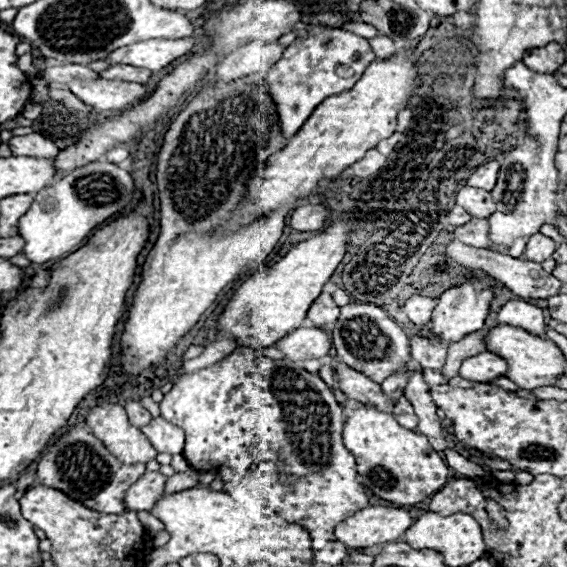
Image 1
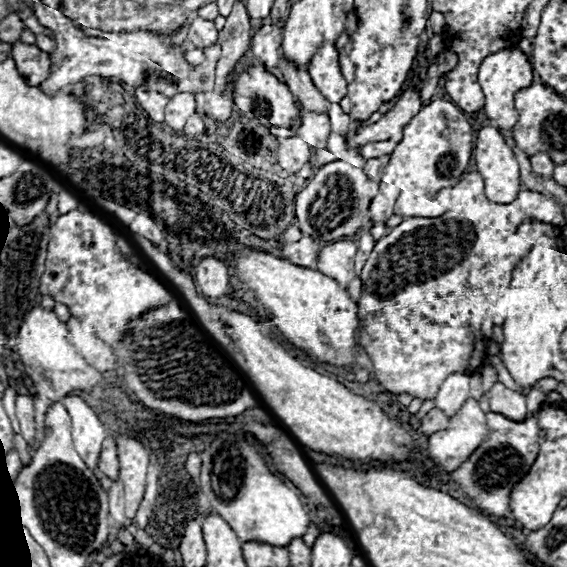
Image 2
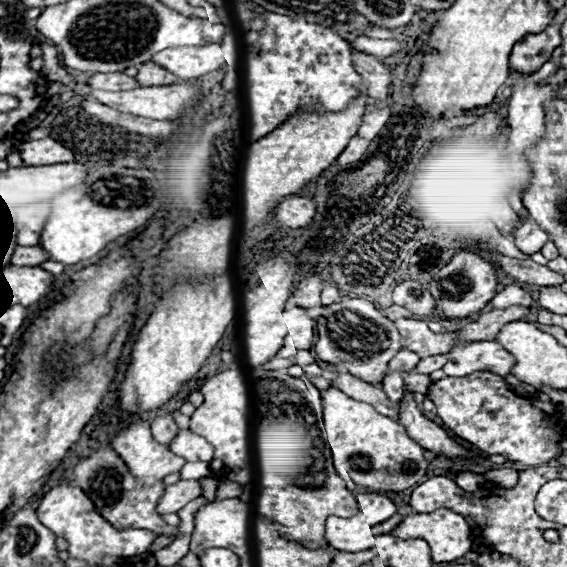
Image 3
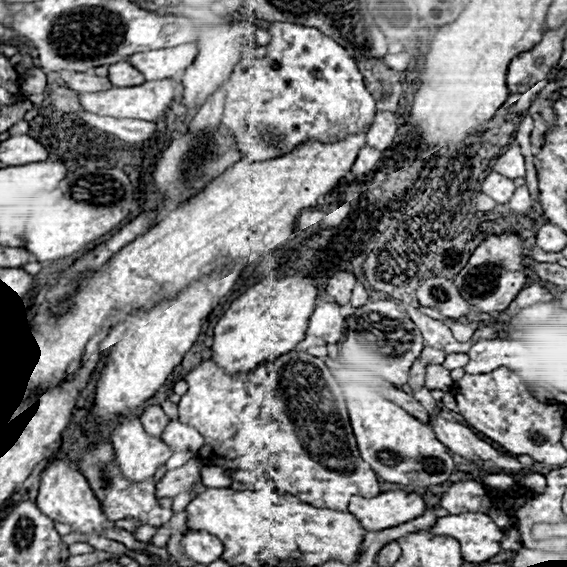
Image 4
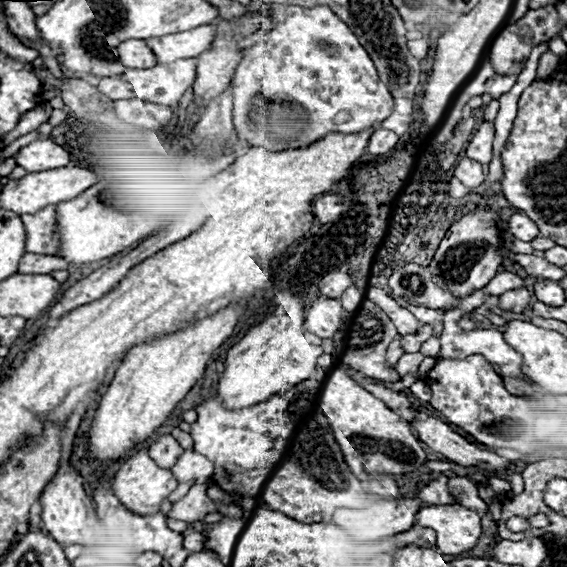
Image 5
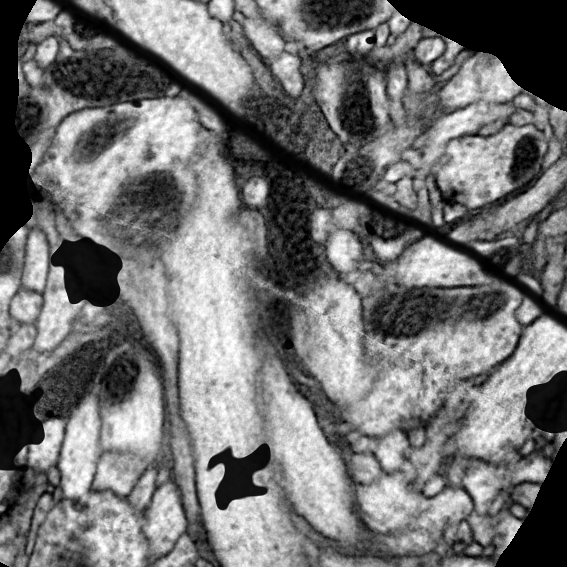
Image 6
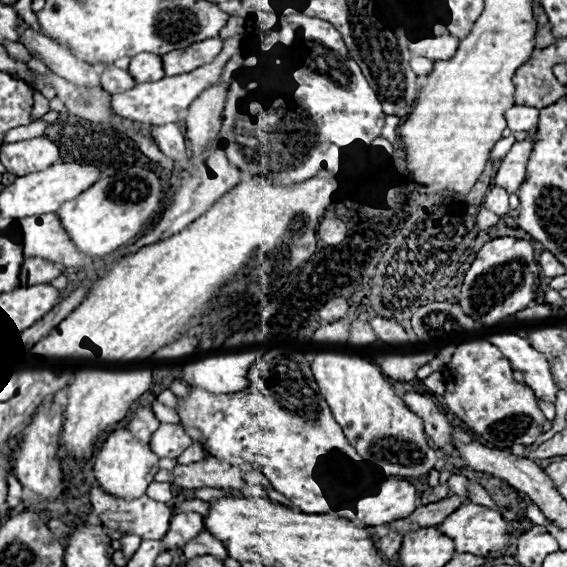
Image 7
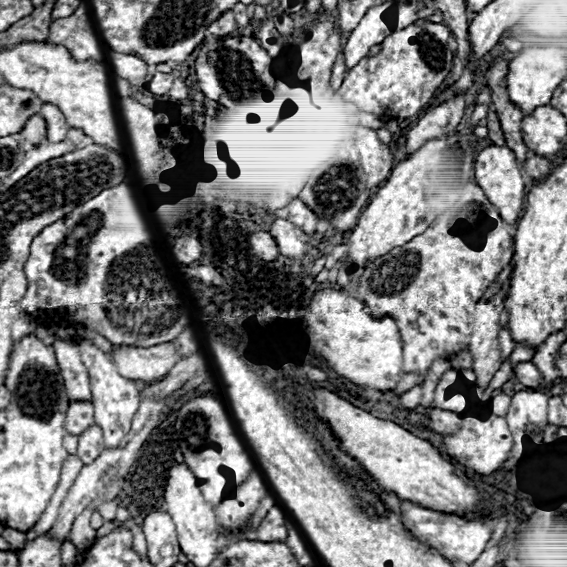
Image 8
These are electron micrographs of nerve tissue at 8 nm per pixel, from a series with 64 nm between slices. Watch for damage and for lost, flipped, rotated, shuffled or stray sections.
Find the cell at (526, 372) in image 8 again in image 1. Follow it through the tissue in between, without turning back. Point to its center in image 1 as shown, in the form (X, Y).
(198, 566)

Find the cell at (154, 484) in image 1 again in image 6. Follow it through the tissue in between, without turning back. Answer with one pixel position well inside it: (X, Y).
(429, 458)

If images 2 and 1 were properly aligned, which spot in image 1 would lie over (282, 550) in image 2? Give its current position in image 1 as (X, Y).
(19, 232)

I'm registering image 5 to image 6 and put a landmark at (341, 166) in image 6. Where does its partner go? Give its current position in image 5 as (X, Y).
(415, 267)

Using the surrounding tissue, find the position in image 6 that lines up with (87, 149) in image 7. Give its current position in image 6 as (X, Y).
(68, 389)

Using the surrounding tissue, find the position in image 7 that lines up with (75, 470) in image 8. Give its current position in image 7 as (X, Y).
(98, 65)

